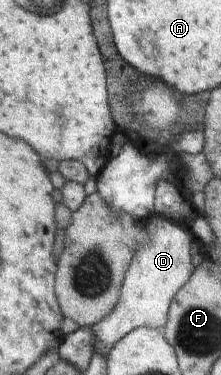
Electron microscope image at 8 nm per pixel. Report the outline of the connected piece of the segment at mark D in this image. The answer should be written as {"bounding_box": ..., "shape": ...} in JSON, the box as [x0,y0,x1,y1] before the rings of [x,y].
{"bounding_box":[91,213,198,357],"shape":[[[158,213],[152,214],[146,223],[151,237],[144,247],[137,249],[128,268],[119,302],[109,316],[91,327],[96,336],[95,351],[106,357],[116,343],[135,329],[154,328],[162,331],[176,294],[195,273],[192,242],[198,241],[191,229]]]}

